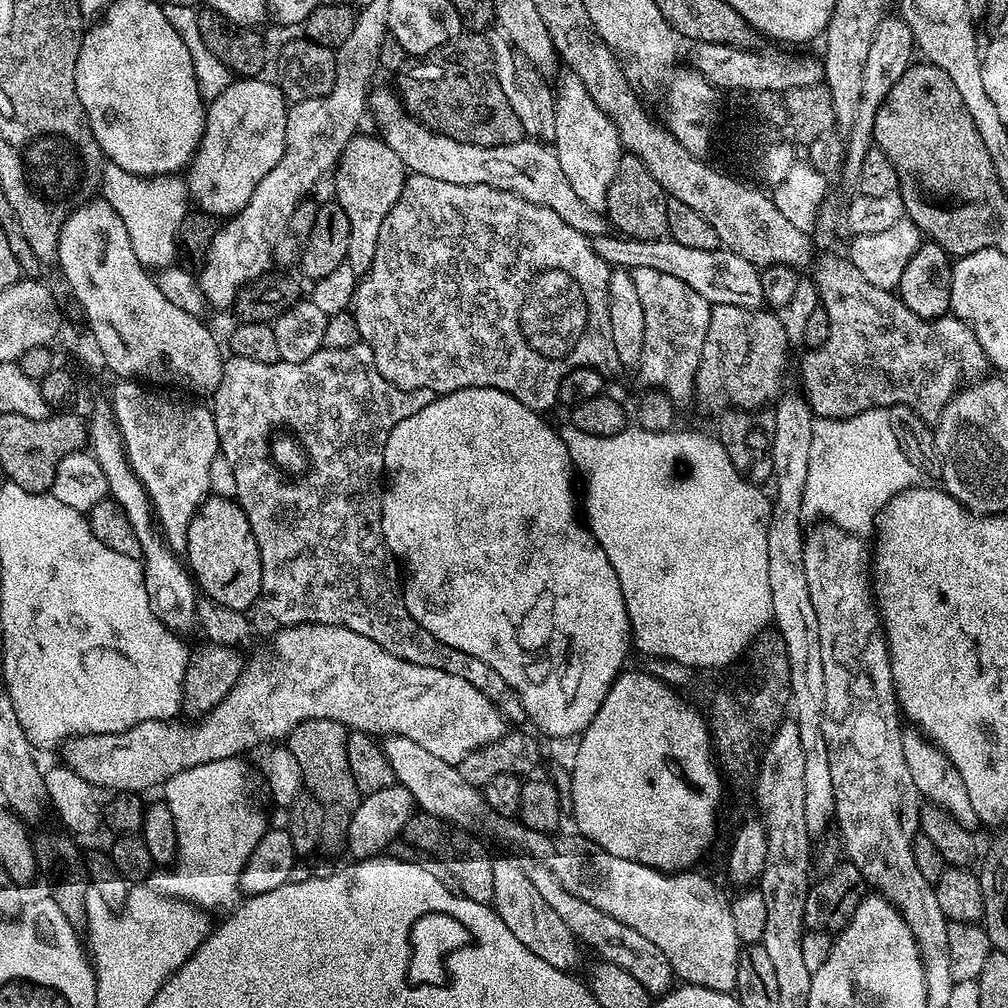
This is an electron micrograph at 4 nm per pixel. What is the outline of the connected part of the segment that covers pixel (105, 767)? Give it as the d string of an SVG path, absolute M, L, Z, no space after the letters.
M290 624L281 627L279 631L280 633L272 640L271 660L262 656L258 657L257 660L251 661L249 659L244 665L244 671L241 672L238 682L230 690L230 694L226 694L226 698L222 698L222 702L218 702L218 706L214 706L214 710L210 710L207 716L197 719L195 722L184 722L188 724L176 724L177 721L175 719L147 720L138 726L127 728L125 732L74 736L65 740L62 745L62 753L64 752L63 763L70 770L74 770L74 774L86 778L86 782L90 782L92 787L97 790L112 788L111 791L113 793L135 792L140 794L145 791L143 788L152 788L155 784L163 785L168 780L174 779L176 775L182 774L183 771L188 771L192 767L200 767L204 763L214 763L222 759L240 758L244 756L243 752L248 752L251 748L258 747L259 744L268 744L271 740L278 740L274 742L283 741L302 722L313 720L314 718L337 720L339 724L343 724L349 730L379 734L384 738L389 736L410 738L410 742L418 742L418 746L423 746L425 750L430 750L430 754L435 754L437 758L442 758L442 762L450 762L457 766L463 762L468 754L482 746L486 746L490 742L494 742L498 738L502 738L505 734L506 721L502 713L494 706L494 702L490 702L490 698L486 698L486 694L482 694L482 690L470 686L470 682L466 682L466 678L455 676L454 674L446 674L446 670L438 670L430 666L418 666L414 662L406 662L402 658L382 650L382 646L378 646L378 642L370 642L370 638L362 638L362 634L354 634L354 630L346 630L342 626Z

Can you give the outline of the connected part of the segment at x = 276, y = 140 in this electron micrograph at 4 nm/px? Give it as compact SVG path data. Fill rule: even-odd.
M238 78L205 109L203 138L186 170L186 183L197 207L217 218L230 218L250 200L255 186L278 164L285 152L285 128L288 100L283 89L265 78Z

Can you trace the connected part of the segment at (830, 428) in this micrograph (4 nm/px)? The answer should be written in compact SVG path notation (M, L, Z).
M871 408L862 414L854 414L848 416L845 420L825 420L823 418L816 418L813 422L813 437L810 441L810 462L806 470L806 486L804 487L804 511L803 515L820 516L816 518L823 518L827 523L836 524L842 530L852 533L854 536L861 538L867 537L875 529L876 521L881 510L888 501L898 495L902 490L913 487L917 483L918 478L921 479L922 473L920 469L914 466L914 462L910 462L910 458L906 458L906 454L902 454L902 446L898 446L898 438L894 438L894 430L890 430L890 418L888 417L888 409L886 408Z

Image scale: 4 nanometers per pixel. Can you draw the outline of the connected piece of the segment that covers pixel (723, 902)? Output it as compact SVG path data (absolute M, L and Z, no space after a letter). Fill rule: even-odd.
M592 843L592 850L596 856L582 860L580 866L580 878L588 878L582 888L584 900L602 910L602 914L610 914L610 918L618 918L630 930L650 938L666 954L681 981L706 986L706 990L735 993L742 945L738 930L734 930L729 893L724 893L710 877L696 872L700 870L669 874L610 854L597 844Z

